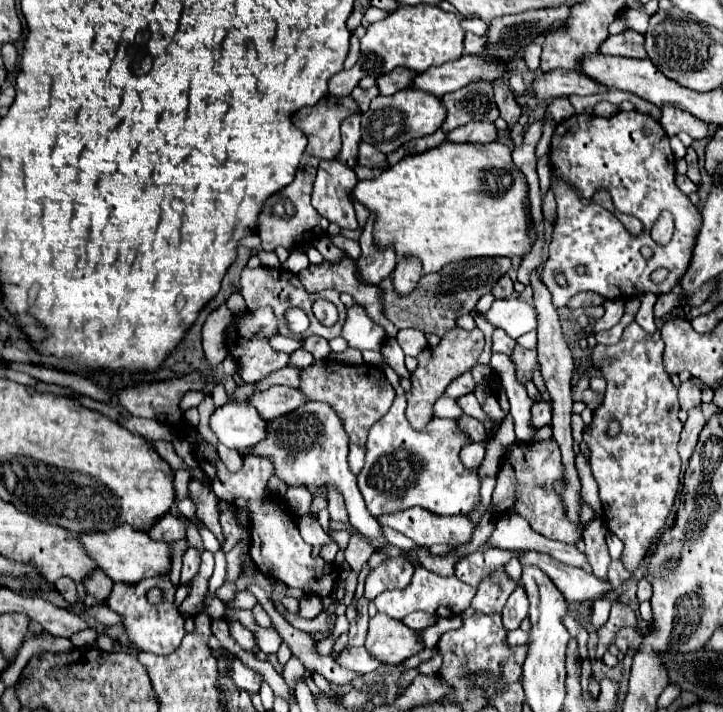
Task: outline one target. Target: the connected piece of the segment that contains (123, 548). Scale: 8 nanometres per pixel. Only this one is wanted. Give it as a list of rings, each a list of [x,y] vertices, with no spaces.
[[[121,525],[111,529],[109,533],[85,533],[79,537],[87,553],[97,561],[101,571],[109,575],[113,581],[121,583],[139,583],[149,577],[157,575],[167,575],[173,565],[173,547],[165,541],[155,541],[151,539],[145,531],[135,531],[129,525]]]

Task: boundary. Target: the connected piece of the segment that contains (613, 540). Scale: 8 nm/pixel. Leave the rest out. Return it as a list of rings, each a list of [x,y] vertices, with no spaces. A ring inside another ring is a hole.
[[[609,532],[606,535],[606,543],[609,549],[611,559],[612,560],[619,559],[624,548],[623,542],[616,535]]]

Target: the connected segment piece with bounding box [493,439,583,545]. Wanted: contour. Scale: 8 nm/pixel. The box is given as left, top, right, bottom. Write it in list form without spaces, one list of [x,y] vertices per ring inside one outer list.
[[[547,439],[541,443],[513,443],[507,453],[501,457],[497,475],[497,487],[493,491],[495,513],[519,513],[531,525],[531,529],[547,539],[555,539],[561,543],[575,545],[583,539],[583,525],[573,523],[565,515],[565,505],[557,499],[557,491],[553,491],[555,483],[561,481],[561,451],[555,439]]]

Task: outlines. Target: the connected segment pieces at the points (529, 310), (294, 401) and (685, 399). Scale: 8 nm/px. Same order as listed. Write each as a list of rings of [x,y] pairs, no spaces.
[[[509,297],[509,299],[495,299],[485,313],[475,313],[485,317],[495,329],[503,329],[511,339],[521,337],[537,329],[537,311],[525,299]]]
[[[271,387],[267,391],[255,393],[251,403],[253,403],[253,407],[257,407],[257,411],[263,419],[271,421],[271,419],[277,419],[281,415],[293,413],[297,407],[305,405],[307,399],[305,399],[305,395],[301,395],[299,389]]]
[[[683,381],[679,385],[679,401],[681,401],[681,409],[683,411],[689,411],[691,407],[699,405],[701,403],[701,385],[695,385],[693,381]]]

